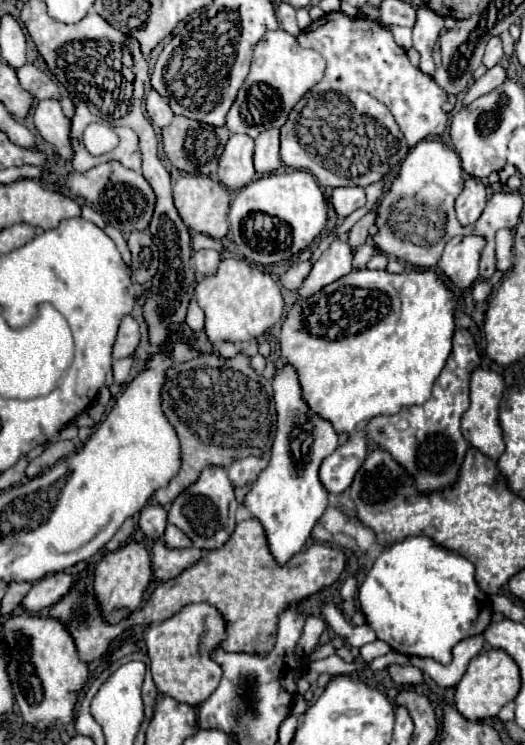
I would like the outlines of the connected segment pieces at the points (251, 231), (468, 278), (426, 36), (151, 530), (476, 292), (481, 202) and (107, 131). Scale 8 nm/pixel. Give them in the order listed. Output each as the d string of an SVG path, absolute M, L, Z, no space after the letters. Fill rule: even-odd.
M284 170L262 176L240 188L230 206L232 240L238 252L252 264L268 266L300 254L326 226L328 204L312 174ZM262 212L262 214L252 214Z
M456 236L452 238L440 262L436 264L436 270L450 278L460 288L470 288L472 282L478 278L478 260L480 250L484 246L484 238L480 236Z
M422 6L418 8L418 20L414 26L414 48L420 54L420 70L428 76L434 76L434 58L432 58L432 50L438 42L440 30L444 28L444 18L434 14L430 8Z
M148 504L142 512L140 512L140 520L138 526L140 530L146 534L146 538L156 540L164 534L166 526L168 526L168 512L164 506L160 504Z
M476 280L472 286L472 296L476 302L484 302L492 290L492 282L488 280Z
M468 178L464 190L456 198L456 206L454 206L458 222L462 226L474 224L480 218L484 206L486 206L486 186L476 178Z
M90 124L86 130L84 130L84 144L86 144L86 150L94 156L100 156L100 154L108 154L112 152L113 146L116 147L119 143L119 138L110 126L106 124Z

